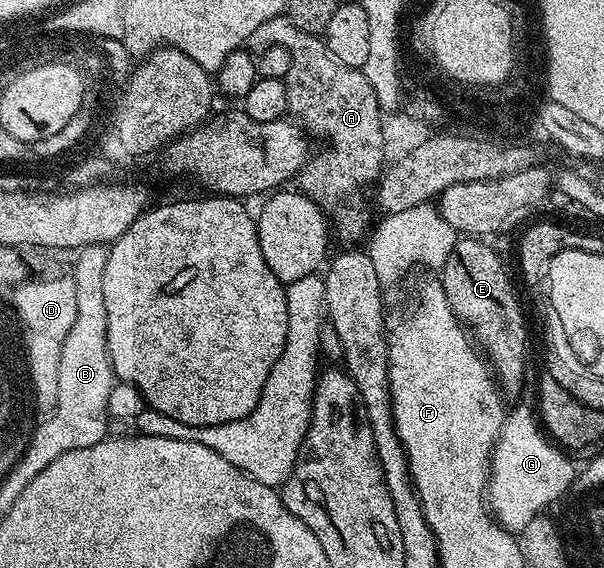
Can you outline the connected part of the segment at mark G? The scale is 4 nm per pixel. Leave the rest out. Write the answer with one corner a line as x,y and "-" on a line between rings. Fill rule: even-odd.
517,412
501,427
489,470
487,503
501,527
520,534
536,516
546,511
548,504
556,505
575,484
575,468
566,453
546,433
532,412

